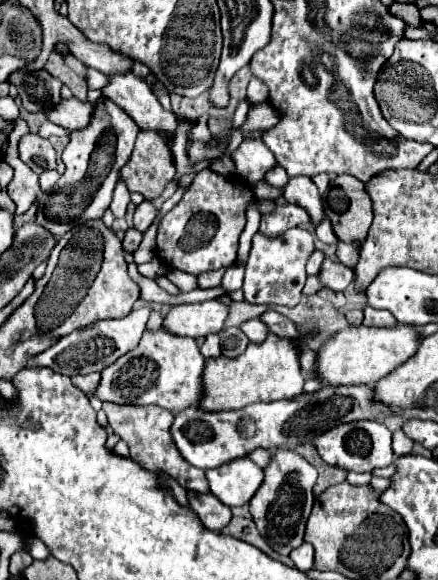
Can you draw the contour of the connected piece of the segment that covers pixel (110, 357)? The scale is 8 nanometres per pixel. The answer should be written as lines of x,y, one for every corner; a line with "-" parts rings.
141,307
141,309
133,309
123,319
103,319
103,321
97,321
85,329
77,329
71,335
61,337
47,351
31,357
31,363
39,365
39,367
57,369
57,373
65,373
69,377
103,371
105,367
113,365
119,357
123,357
125,353
129,353
131,349
137,347
137,343
141,341
143,333
145,333
145,325
149,321
151,311
153,311
151,307

